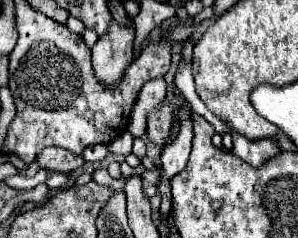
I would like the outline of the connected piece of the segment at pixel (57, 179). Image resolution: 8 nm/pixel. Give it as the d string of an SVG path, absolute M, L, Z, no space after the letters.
M53 174L46 180L46 185L51 191L56 191L68 184L73 184L70 179L64 174Z

